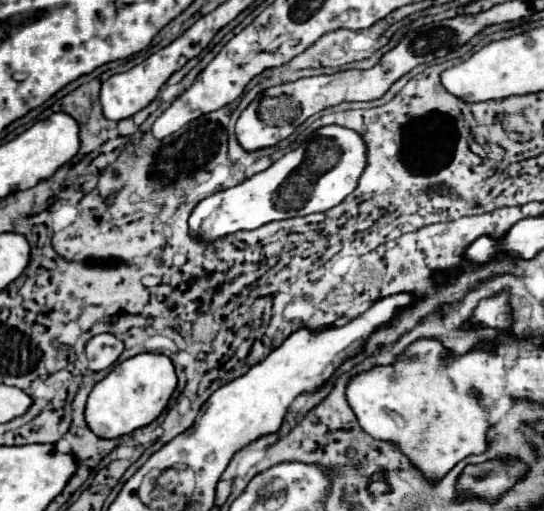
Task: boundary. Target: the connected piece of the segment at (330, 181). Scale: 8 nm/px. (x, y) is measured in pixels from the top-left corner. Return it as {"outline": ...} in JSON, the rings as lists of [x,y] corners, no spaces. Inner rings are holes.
{"outline":[[[342,125],[320,127],[300,147],[288,151],[266,171],[202,199],[190,215],[190,233],[204,241],[214,241],[236,231],[258,229],[270,221],[324,213],[340,205],[358,187],[366,165],[368,151],[360,133]]]}

